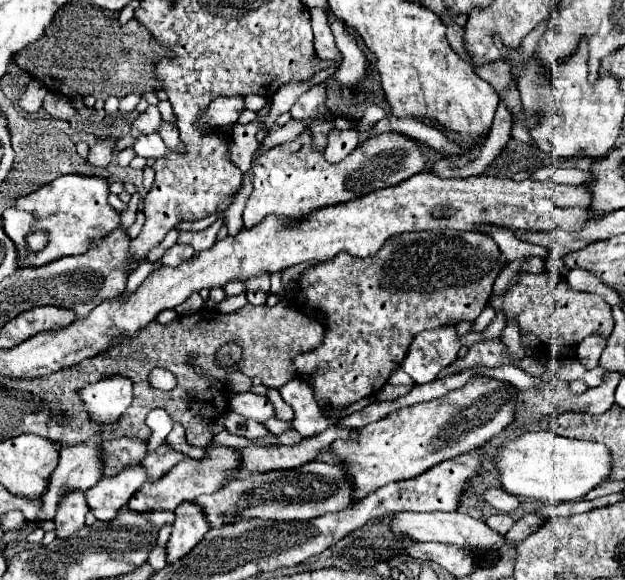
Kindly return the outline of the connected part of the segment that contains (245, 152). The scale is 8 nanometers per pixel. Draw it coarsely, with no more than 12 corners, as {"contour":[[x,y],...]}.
{"contour":[[252,124],[233,126],[228,159],[242,171],[250,169],[261,130]]}

